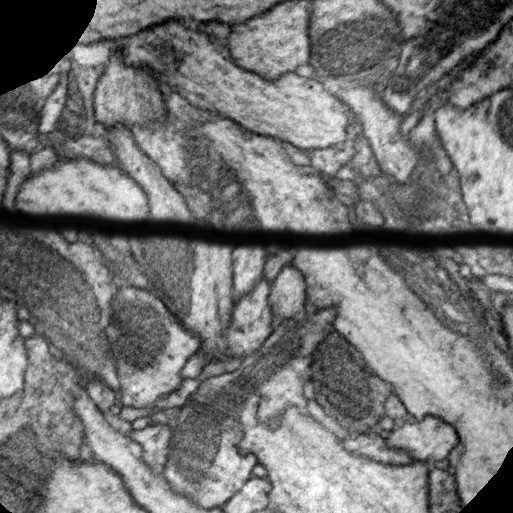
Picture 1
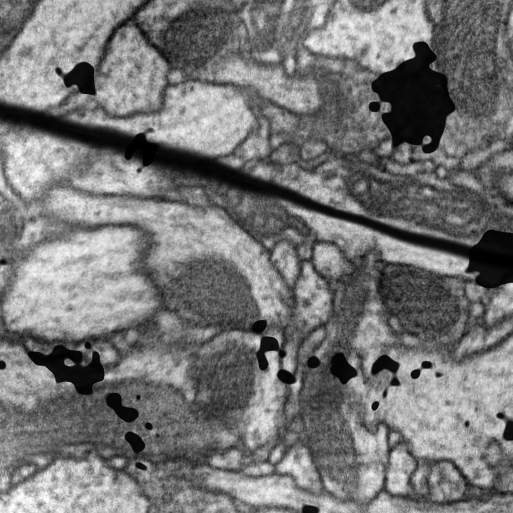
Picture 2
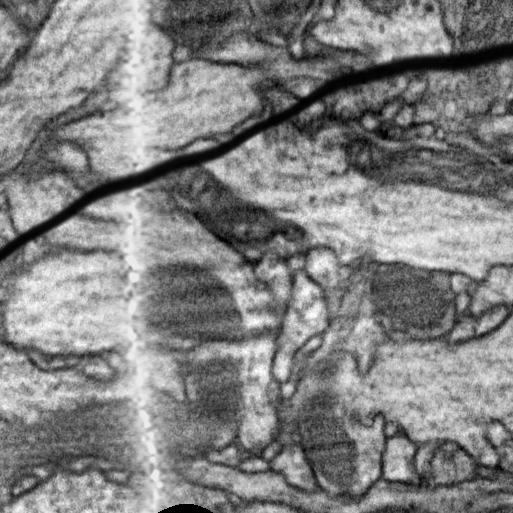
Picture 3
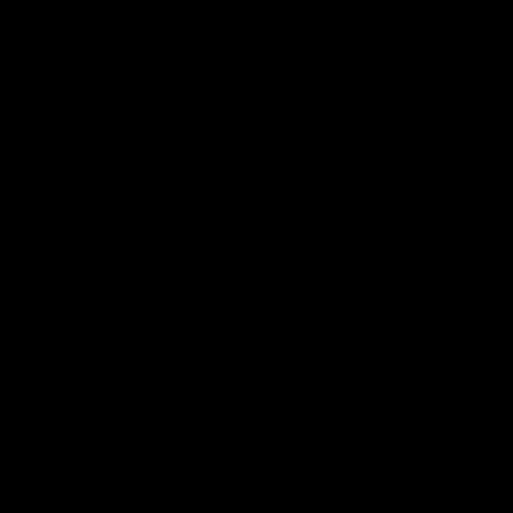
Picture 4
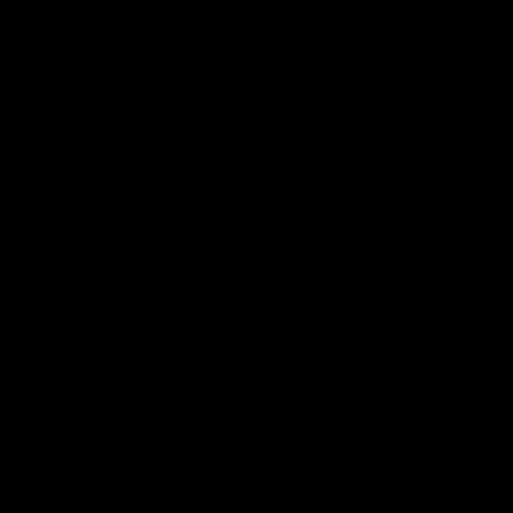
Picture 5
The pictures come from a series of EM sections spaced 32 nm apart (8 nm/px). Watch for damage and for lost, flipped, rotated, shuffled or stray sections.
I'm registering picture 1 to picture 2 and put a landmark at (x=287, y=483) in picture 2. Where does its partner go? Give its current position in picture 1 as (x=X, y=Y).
(x=134, y=451)

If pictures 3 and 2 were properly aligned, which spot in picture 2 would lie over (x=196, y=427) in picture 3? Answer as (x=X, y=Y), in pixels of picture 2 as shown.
(x=202, y=429)

